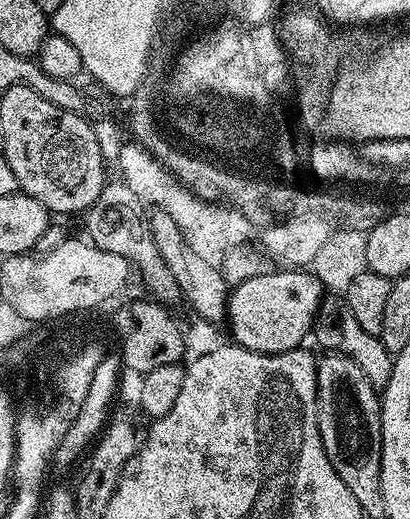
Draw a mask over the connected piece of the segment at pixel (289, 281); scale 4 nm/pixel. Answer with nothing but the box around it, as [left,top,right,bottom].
[226,267,324,353]

